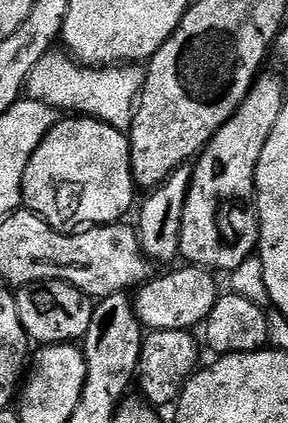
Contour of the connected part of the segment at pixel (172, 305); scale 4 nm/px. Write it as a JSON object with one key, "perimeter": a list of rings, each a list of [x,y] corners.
{"perimeter":[[[185,264],[183,268],[176,269],[165,277],[153,276],[135,292],[136,317],[145,330],[192,331],[203,326],[210,311],[214,311],[214,303],[222,293],[222,289],[216,286],[216,281],[212,278],[215,276],[198,265]]]}

